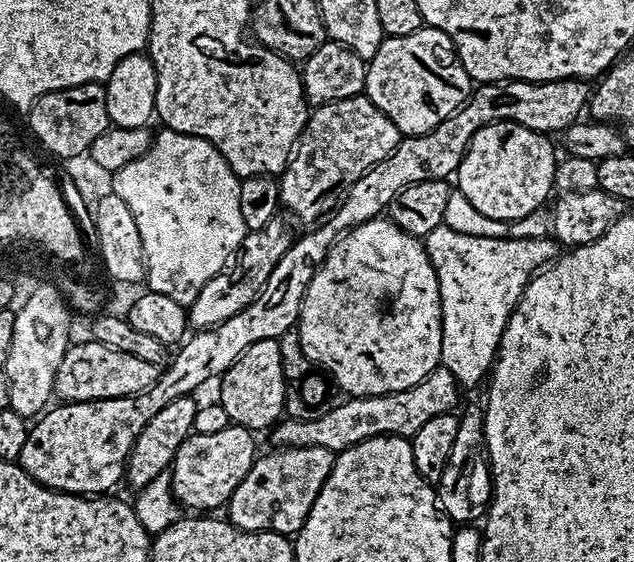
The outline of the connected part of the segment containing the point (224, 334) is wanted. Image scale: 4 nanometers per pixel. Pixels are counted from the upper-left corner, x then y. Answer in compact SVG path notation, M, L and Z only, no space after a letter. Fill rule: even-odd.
M585 79L498 81L478 84L470 93L469 100L452 117L435 126L430 133L402 136L401 142L395 147L393 154L380 161L375 168L367 170L349 188L349 192L341 198L337 208L330 216L324 218L316 227L305 231L302 237L300 234L289 246L283 259L279 259L275 271L271 271L271 279L267 279L267 283L257 294L257 298L247 307L243 307L243 311L239 311L239 315L231 315L231 319L227 319L223 323L212 325L209 329L203 329L186 336L176 350L176 353L178 352L177 358L174 361L172 358L168 362L167 368L146 392L132 397L108 397L102 401L57 403L57 406L54 404L48 411L42 412L32 422L27 435L27 443L23 443L23 451L19 458L21 468L26 469L40 485L45 485L48 489L57 489L61 493L105 495L116 490L113 488L125 477L125 465L129 462L129 452L135 439L139 439L143 427L147 427L147 423L151 423L151 419L155 419L155 415L159 415L159 411L163 411L163 407L167 407L167 403L180 397L196 394L196 389L200 385L207 384L212 377L213 380L220 378L221 374L233 366L235 359L239 359L239 355L243 355L243 351L247 351L247 347L251 347L251 343L259 343L259 339L279 339L287 330L296 326L301 315L303 295L307 291L315 271L341 236L354 229L356 225L363 224L364 221L380 218L388 210L391 199L395 199L398 191L411 187L411 183L423 183L427 179L452 178L460 167L462 159L465 158L465 152L475 135L475 131L487 127L492 121L514 121L523 127L535 130L536 133L554 135L553 133L558 132L557 134L560 134L586 112L590 92L590 82Z

